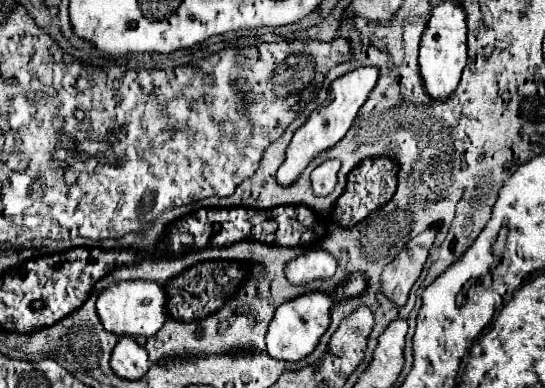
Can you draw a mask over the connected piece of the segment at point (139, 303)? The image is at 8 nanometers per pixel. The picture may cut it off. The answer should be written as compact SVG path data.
M148 280L112 284L106 290L100 290L96 300L96 314L106 332L118 336L152 336L168 320L164 314L164 288Z

